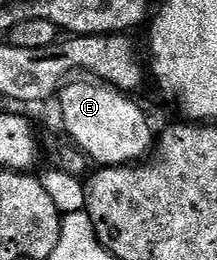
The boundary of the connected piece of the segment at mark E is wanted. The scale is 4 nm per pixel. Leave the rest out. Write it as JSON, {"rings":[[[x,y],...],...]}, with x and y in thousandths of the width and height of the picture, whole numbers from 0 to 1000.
{"rings":[[[369,296],[272,354],[272,381],[276,458],[295,469],[300,512],[429,631],[585,642],[677,612],[705,577],[710,504],[700,519],[700,473],[677,435],[608,385],[622,377],[512,335],[502,319]]]}

